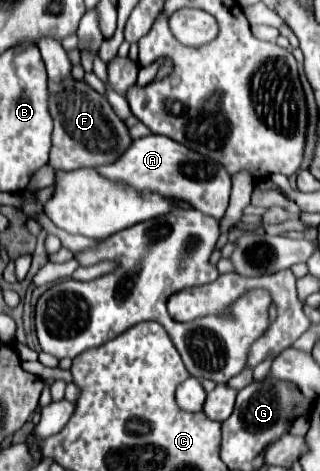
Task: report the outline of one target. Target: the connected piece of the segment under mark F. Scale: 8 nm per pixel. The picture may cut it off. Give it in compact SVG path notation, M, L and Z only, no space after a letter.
M68 77L64 85L50 85L52 105L50 113L54 119L54 133L52 133L52 151L50 151L50 165L56 171L72 171L78 167L96 167L108 165L124 153L124 149L132 143L124 121L116 117L106 97L98 95L90 89L84 81L74 81Z

